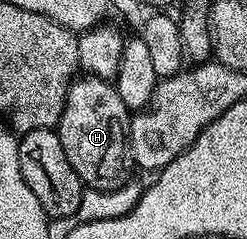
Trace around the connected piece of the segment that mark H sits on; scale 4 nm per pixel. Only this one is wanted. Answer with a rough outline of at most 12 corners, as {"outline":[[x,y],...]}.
{"outline":[[71,82],[57,126],[87,189],[116,189],[132,114],[112,82]]}

